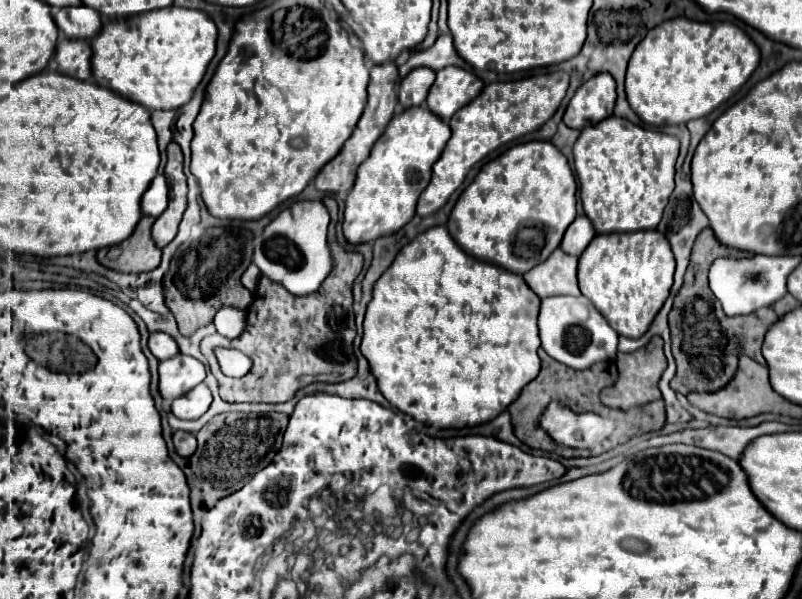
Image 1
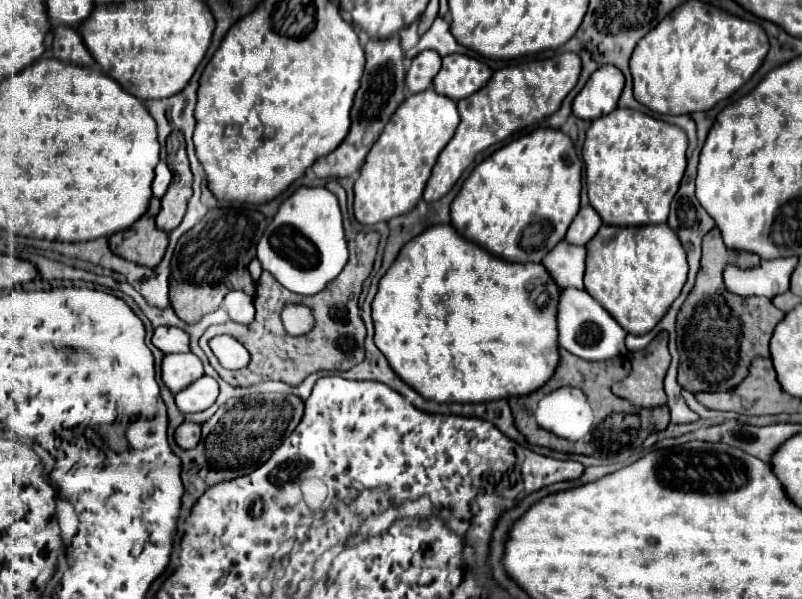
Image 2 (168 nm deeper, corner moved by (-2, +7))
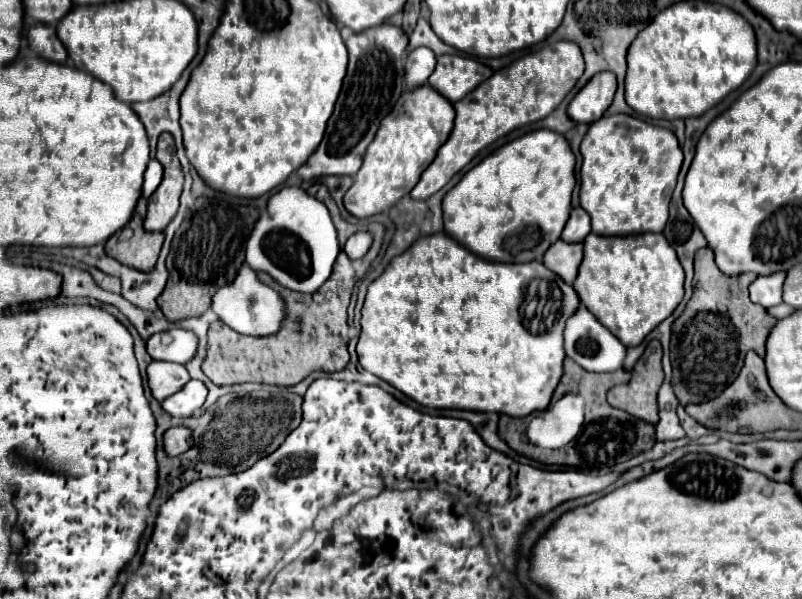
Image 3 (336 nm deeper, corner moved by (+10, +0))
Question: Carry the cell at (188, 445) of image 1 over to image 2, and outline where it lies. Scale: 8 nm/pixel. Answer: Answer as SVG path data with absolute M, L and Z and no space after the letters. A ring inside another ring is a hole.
M184 421L178 429L176 429L176 443L182 447L182 449L192 449L196 447L196 443L200 441L200 425L196 423L188 423Z

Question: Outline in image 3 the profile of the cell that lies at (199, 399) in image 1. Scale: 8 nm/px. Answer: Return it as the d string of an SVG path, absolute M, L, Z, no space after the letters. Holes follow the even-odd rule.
M190 380L180 392L166 398L162 402L162 408L176 418L186 418L198 412L208 396L208 388L200 380Z

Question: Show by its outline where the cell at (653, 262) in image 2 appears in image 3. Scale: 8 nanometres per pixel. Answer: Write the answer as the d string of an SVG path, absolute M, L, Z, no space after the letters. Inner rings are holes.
M590 234L584 240L584 260L574 290L580 294L580 302L600 318L600 324L612 330L626 346L638 346L682 302L684 270L664 234Z

